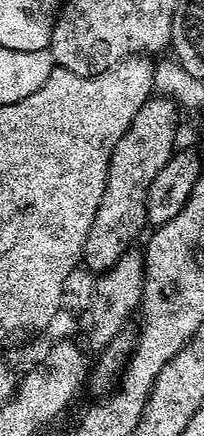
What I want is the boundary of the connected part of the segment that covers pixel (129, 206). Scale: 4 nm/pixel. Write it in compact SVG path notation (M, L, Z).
M162 95L150 96L149 100L143 103L143 107L139 107L131 127L123 135L123 139L119 139L119 143L115 147L109 164L109 179L105 194L101 200L99 211L93 220L93 226L89 232L83 254L84 268L89 268L91 272L97 273L96 275L104 275L115 268L117 260L136 242L133 240L140 235L141 228L146 228L145 204L147 203L149 188L155 179L155 175L159 175L159 171L163 171L163 167L171 160L175 152L173 140L177 137L177 111L179 111L177 101Z

